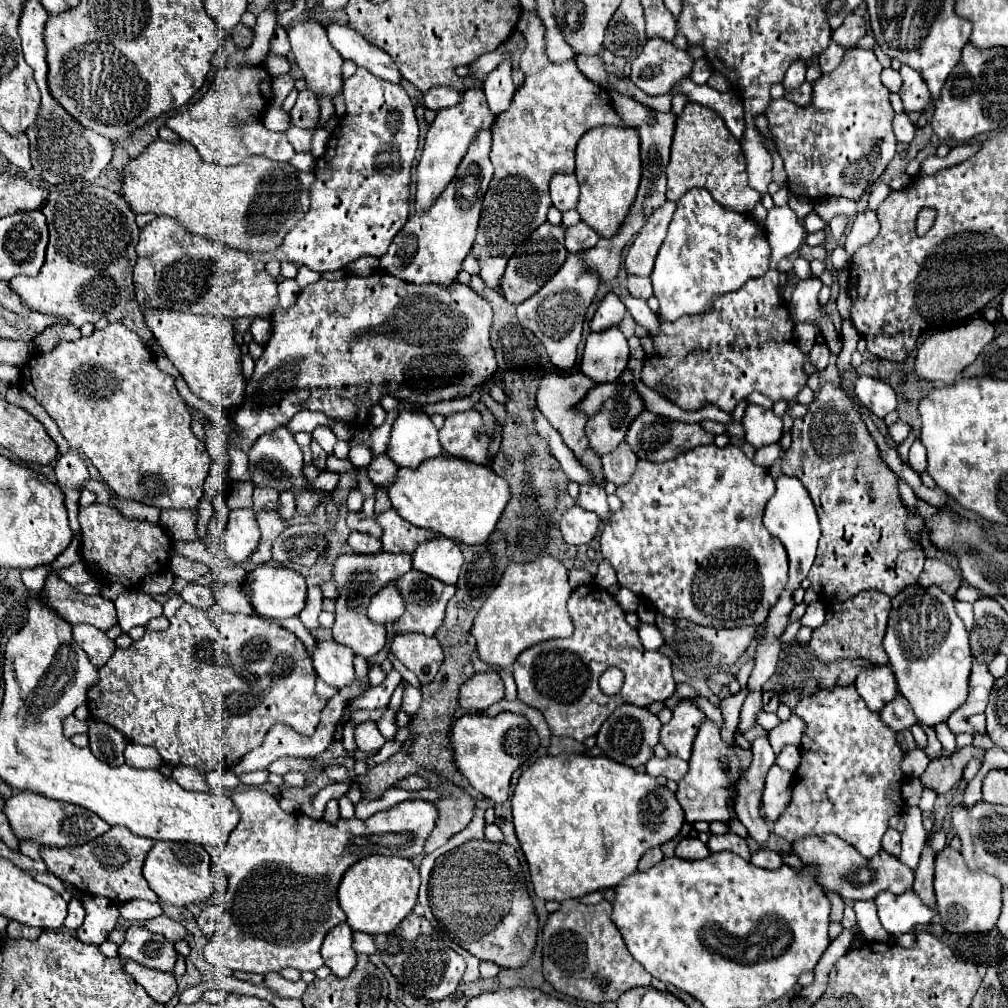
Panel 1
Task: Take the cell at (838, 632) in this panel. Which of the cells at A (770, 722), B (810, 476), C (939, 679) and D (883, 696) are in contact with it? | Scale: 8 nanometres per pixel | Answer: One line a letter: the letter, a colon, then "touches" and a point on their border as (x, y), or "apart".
A: apart
B: touches (862, 591)
C: touches (885, 634)
D: touches (880, 666)

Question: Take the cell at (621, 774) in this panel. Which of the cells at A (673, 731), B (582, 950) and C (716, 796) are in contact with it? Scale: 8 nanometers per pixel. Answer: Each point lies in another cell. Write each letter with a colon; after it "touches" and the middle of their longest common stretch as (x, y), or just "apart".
A: apart
B: touches (570, 899)
C: touches (680, 805)

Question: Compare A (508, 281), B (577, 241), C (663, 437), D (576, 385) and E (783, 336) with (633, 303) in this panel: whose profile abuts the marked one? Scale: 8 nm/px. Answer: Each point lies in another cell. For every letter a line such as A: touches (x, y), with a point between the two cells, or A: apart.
A: apart
B: apart
C: apart
D: apart
E: touches (660, 329)

